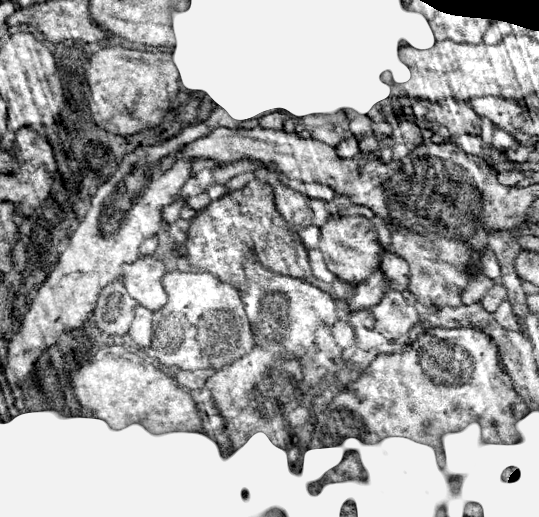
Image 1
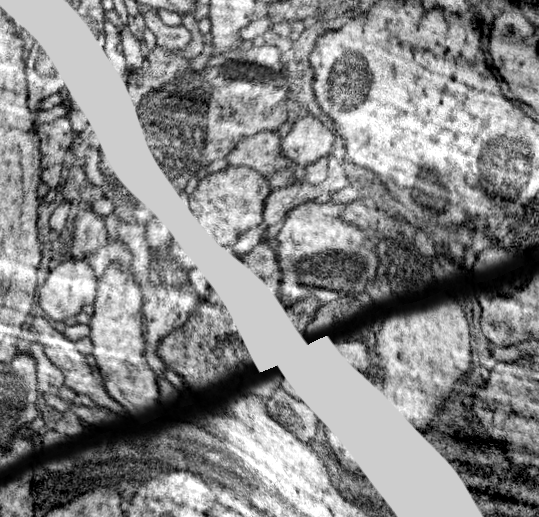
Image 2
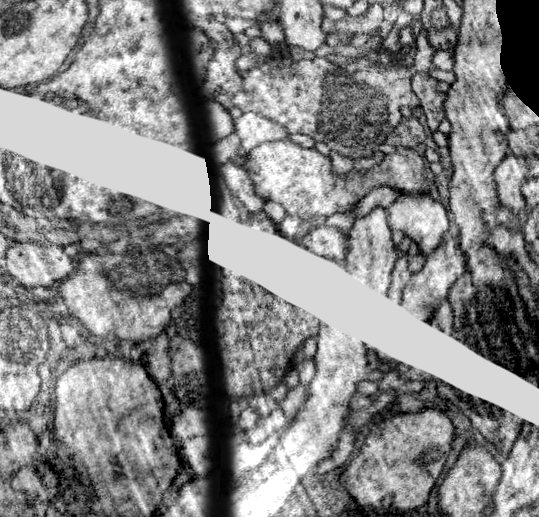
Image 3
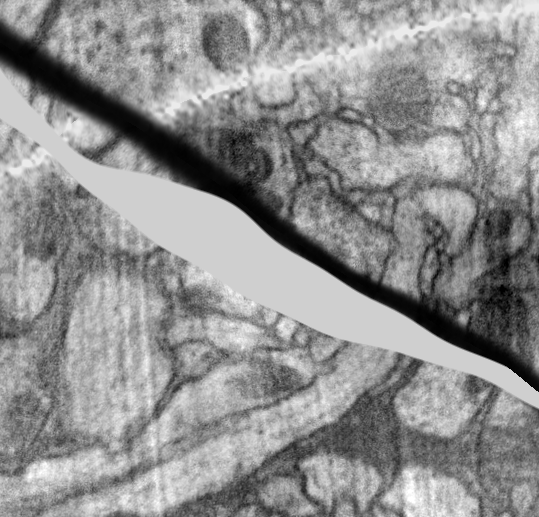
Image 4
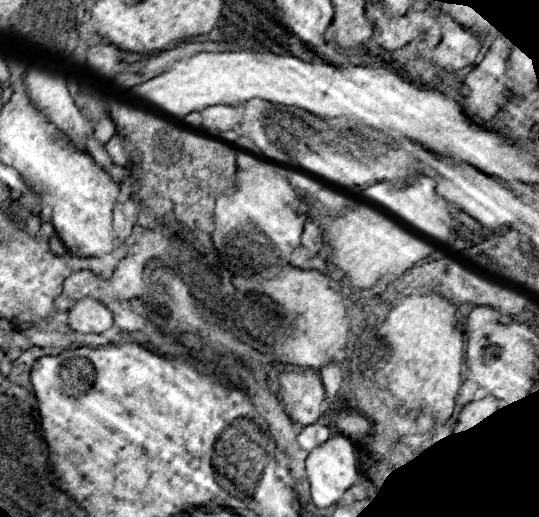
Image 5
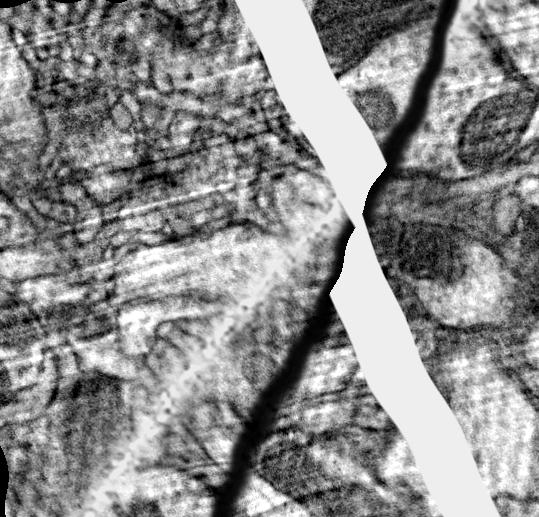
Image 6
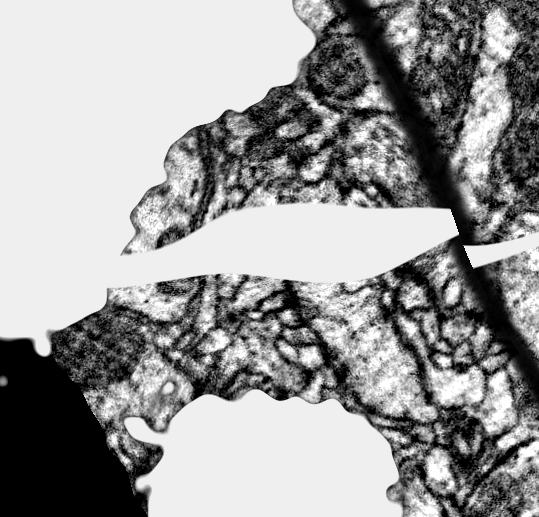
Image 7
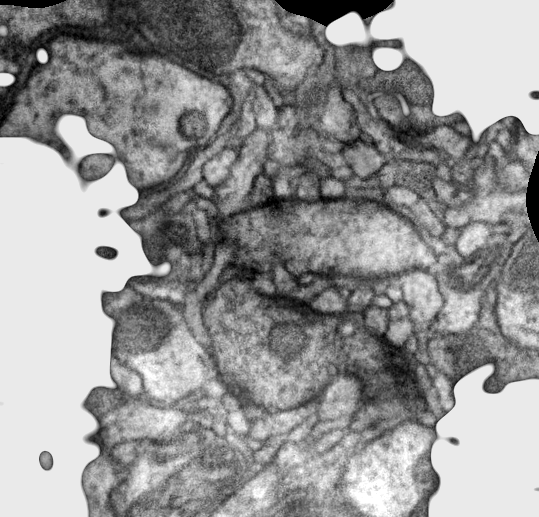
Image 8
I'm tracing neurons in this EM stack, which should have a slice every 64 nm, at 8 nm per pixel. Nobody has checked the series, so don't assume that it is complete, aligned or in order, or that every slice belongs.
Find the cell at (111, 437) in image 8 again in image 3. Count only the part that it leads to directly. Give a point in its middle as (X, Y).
(192, 423)

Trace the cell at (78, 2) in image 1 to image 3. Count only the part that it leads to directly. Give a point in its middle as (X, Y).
(466, 494)

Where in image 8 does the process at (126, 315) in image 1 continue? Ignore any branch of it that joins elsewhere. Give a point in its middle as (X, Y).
(124, 453)

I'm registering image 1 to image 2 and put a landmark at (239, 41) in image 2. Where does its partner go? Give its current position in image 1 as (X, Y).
(498, 267)

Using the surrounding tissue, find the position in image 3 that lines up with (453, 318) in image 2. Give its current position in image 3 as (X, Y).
(73, 379)

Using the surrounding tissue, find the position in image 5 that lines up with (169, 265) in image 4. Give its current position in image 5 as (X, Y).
(301, 250)

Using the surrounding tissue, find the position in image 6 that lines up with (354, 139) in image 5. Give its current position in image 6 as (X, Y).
(333, 500)

